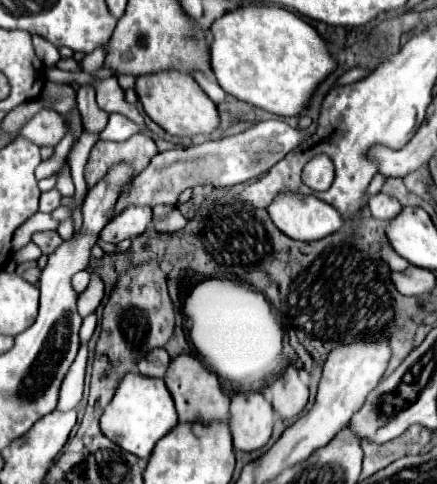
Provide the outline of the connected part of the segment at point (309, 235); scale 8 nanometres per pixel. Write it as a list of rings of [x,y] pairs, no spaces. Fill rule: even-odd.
[[[280,194],[268,206],[268,214],[286,236],[300,242],[320,240],[344,226],[342,214],[316,196]]]

